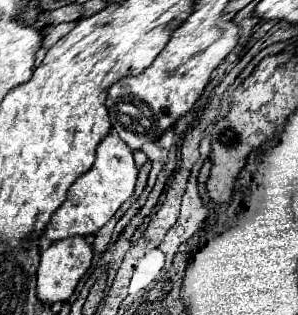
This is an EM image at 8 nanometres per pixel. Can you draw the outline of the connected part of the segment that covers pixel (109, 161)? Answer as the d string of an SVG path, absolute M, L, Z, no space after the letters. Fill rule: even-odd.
M115 133L107 135L97 147L97 159L91 171L81 175L77 183L71 185L67 201L55 211L45 235L49 241L59 241L67 237L87 237L95 235L115 213L117 209L133 195L137 181L137 167L127 143L123 143Z

